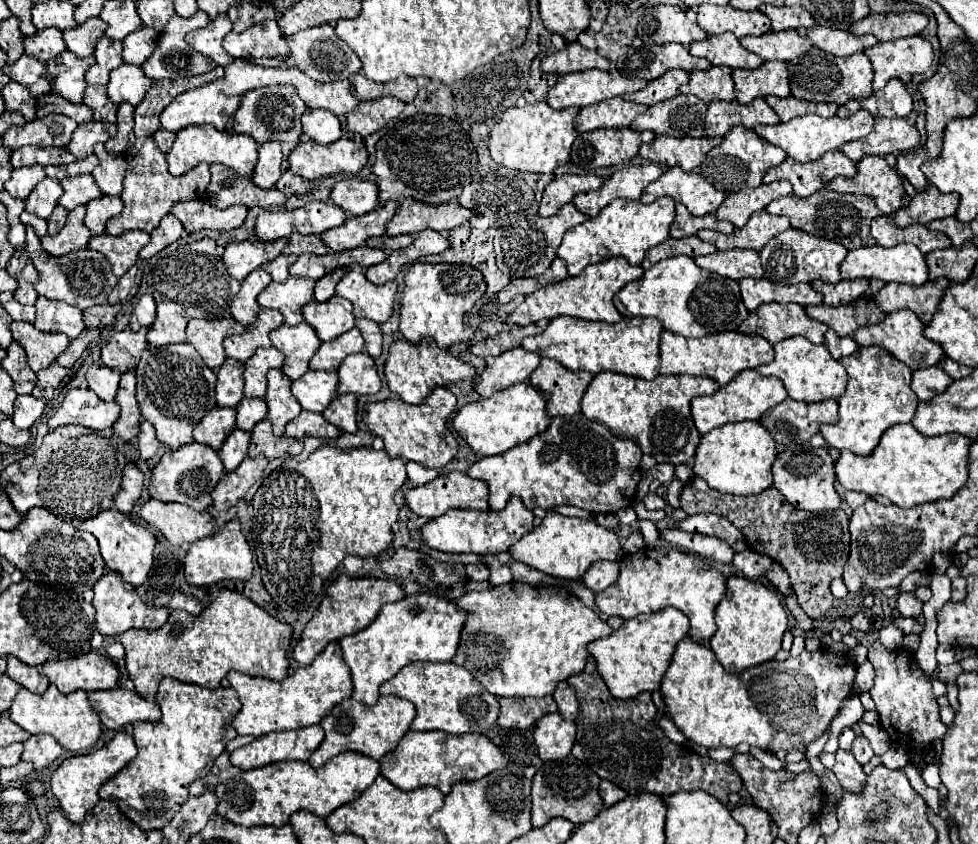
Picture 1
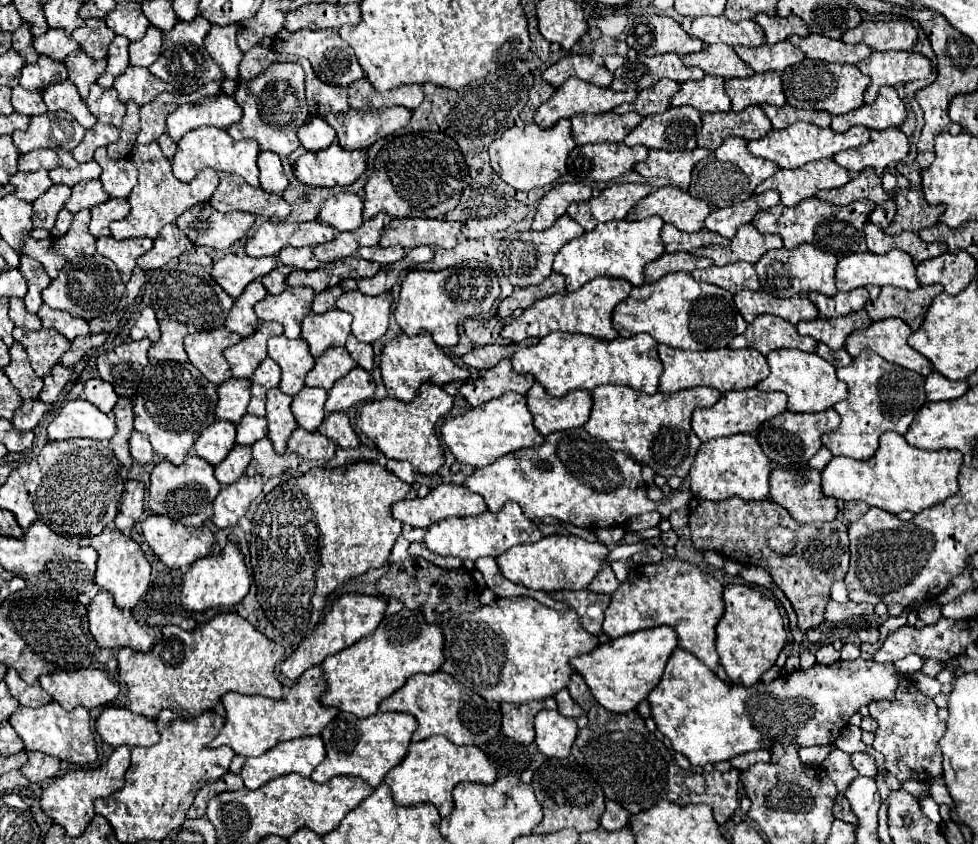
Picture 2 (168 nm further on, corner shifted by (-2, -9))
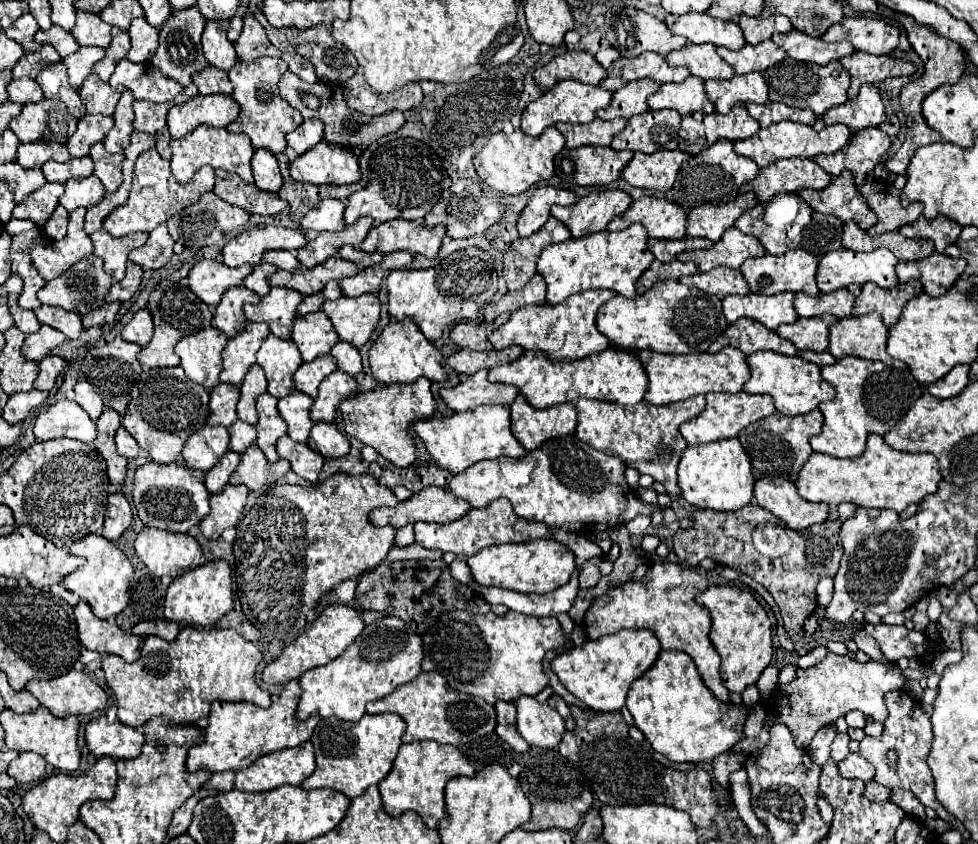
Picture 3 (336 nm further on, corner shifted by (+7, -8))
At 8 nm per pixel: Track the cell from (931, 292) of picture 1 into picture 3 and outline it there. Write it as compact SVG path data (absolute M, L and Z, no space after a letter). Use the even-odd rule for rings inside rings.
M866 283L866 285L862 285L862 293L854 301L852 315L860 317L870 311L878 311L882 315L882 323L886 327L892 327L892 325L896 325L896 321L902 313L902 307L908 301L910 301L910 295L904 291L902 285L898 285L894 289L882 289L874 283Z

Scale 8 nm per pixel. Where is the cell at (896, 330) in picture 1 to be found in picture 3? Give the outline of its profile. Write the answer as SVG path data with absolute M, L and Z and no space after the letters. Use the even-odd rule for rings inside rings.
M868 313L864 317L846 317L830 327L828 351L840 359L846 355L882 361L896 369L906 369L898 359L886 353L888 327L882 323L878 313Z

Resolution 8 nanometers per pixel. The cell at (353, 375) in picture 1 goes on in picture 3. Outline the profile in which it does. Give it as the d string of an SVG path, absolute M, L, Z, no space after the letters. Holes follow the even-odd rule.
M334 371L320 383L320 393L310 409L310 419L314 423L326 421L332 423L336 409L342 399L346 399L350 393L354 393L356 381L350 375L344 375L342 371Z

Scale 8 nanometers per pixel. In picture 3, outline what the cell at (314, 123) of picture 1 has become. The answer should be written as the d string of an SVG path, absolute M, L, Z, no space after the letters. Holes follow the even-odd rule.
M306 119L298 129L294 129L290 135L286 135L288 145L298 153L306 153L316 143L322 141L322 121L320 119Z

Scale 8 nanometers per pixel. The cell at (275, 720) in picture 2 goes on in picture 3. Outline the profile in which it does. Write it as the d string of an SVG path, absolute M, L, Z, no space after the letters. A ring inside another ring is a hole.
M290 681L268 709L262 709L254 703L214 701L210 709L204 741L188 751L188 761L186 761L188 771L198 771L202 767L206 767L206 771L210 773L240 771L250 767L262 755L268 755L286 747L296 747L308 741L320 719L316 715L306 721L298 721L294 717L298 695L300 695L298 681Z

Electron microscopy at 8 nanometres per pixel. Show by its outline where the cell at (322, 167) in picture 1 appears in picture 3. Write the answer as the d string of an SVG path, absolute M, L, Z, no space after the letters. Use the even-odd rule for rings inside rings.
M324 139L290 163L290 175L300 183L350 185L360 181L360 167L350 149L334 147Z

